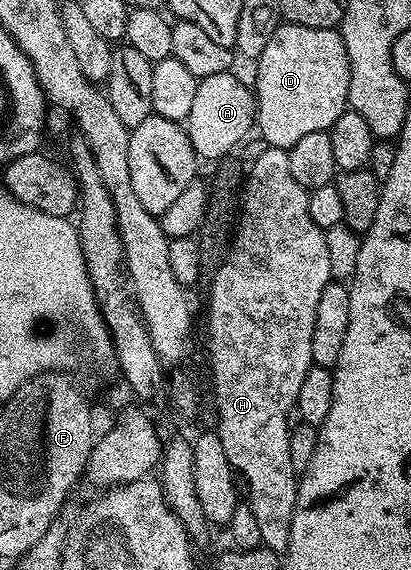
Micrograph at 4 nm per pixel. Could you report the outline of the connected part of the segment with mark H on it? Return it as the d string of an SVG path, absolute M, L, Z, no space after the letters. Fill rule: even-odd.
M266 147L255 157L254 164L248 167L248 174L244 179L244 190L240 196L238 226L234 233L234 242L230 244L230 254L226 256L220 269L208 283L208 287L210 287L210 316L206 319L206 327L210 330L210 383L214 386L214 407L218 410L216 430L224 445L224 453L228 453L230 466L240 476L245 494L246 491L250 494L248 502L256 517L256 526L260 529L262 546L279 553L284 553L290 544L292 513L296 509L296 501L298 500L299 476L294 474L292 456L288 454L288 441L292 426L290 415L292 419L292 412L300 397L300 385L303 384L304 377L308 377L308 369L314 366L312 333L316 329L316 305L320 305L320 293L324 293L324 289L332 282L326 232L320 225L316 225L316 221L312 221L312 213L308 213L310 192L300 185L300 181L296 181L296 177L292 177L292 169L288 165L289 156L289 150L285 147Z

